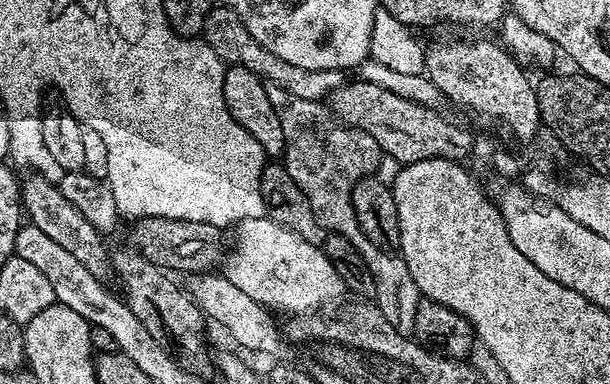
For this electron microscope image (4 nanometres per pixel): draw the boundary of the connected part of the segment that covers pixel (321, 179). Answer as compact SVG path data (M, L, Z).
M272 81L266 82L266 87L285 135L281 161L287 166L289 175L293 175L293 183L305 191L305 199L309 199L309 207L313 207L313 215L317 215L324 230L345 235L345 239L357 247L361 259L365 259L369 267L369 275L373 275L373 304L379 308L381 315L385 315L385 319L389 319L389 323L393 323L397 332L410 334L413 315L417 315L417 303L421 299L417 283L413 283L413 275L409 275L409 267L405 267L398 252L378 249L369 243L369 239L365 239L357 223L355 209L351 206L353 187L361 178L372 176L378 170L375 168L379 165L381 150L377 139L373 139L373 135L365 135L365 131L350 129L336 121L323 101L289 95L289 91Z

